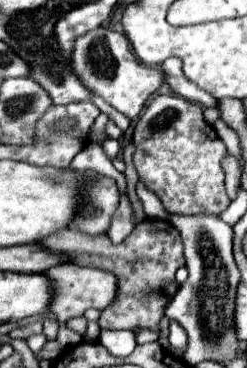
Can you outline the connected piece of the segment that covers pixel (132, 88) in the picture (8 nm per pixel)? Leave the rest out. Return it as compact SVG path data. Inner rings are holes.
M94 28L74 42L74 54L70 56L70 68L78 74L80 82L94 94L102 96L110 106L128 116L130 120L139 117L148 96L164 82L164 76L156 68L142 66L130 52L130 44L124 34L112 32L110 28Z

